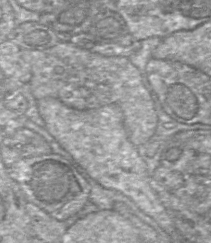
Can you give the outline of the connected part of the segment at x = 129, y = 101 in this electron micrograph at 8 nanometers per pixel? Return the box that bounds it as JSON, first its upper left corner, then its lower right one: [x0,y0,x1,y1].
[20,41,158,147]

